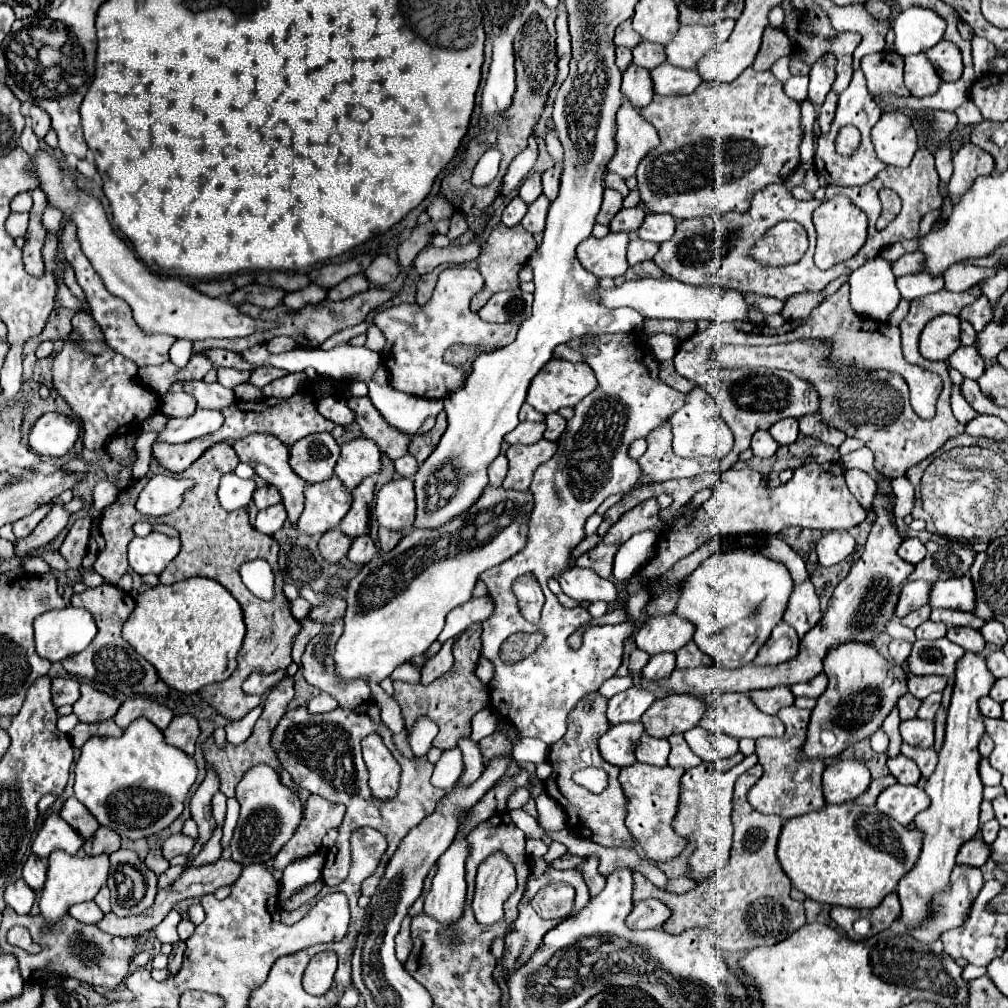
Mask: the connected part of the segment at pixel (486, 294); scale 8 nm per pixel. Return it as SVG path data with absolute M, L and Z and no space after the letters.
M499 223L489 239L483 243L483 251L481 255L469 263L471 269L477 269L481 273L481 277L485 279L485 285L483 289L471 299L471 309L473 311L479 311L495 293L499 291L507 291L507 289L515 289L519 287L517 283L517 273L519 269L527 263L527 257L531 257L531 253L537 249L537 243L533 239L531 233L527 233L521 225L515 225L515 227L505 227L503 223Z

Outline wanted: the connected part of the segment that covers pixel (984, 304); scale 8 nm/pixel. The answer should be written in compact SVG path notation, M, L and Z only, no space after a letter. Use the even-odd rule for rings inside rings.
M981 295L981 297L975 299L971 305L967 305L967 307L961 311L959 317L961 317L961 319L967 319L967 321L975 327L975 331L983 329L983 325L985 325L987 321L991 321L991 303L989 303L989 299L987 299L985 295Z

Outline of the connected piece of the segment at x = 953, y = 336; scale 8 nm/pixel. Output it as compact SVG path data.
M937 315L933 317L919 341L919 351L925 359L931 361L945 361L959 345L959 317L957 315Z

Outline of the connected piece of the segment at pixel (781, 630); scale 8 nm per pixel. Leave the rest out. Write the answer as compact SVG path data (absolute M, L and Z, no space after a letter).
M781 621L771 637L767 639L767 643L759 649L757 657L755 657L755 665L775 665L775 663L783 663L789 661L797 655L799 651L799 637L795 633L795 629L791 625L787 625L785 621Z

